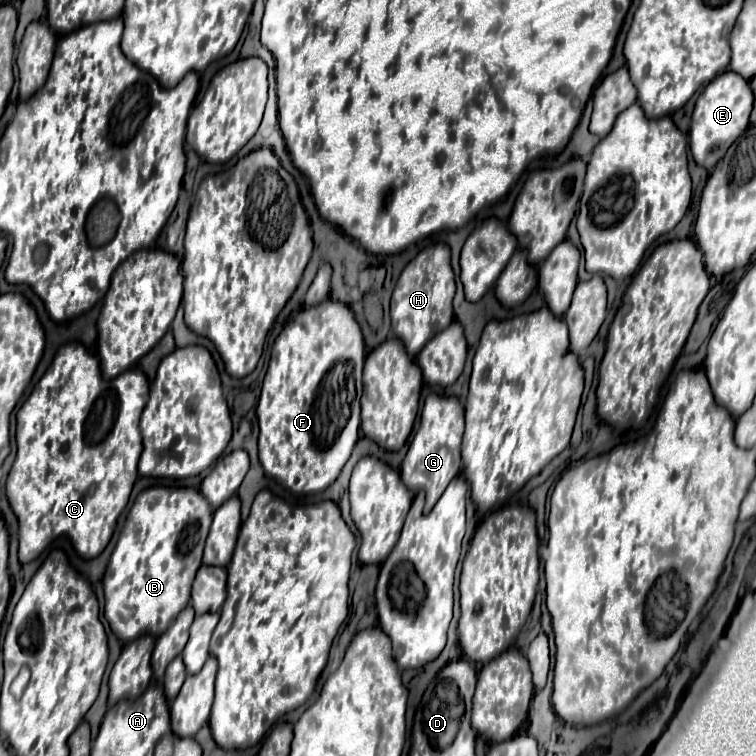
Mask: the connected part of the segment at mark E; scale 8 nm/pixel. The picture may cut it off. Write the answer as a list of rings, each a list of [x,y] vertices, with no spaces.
[[[731,70],[719,74],[713,82],[709,82],[709,86],[705,86],[693,110],[691,130],[689,130],[691,154],[699,166],[703,166],[709,172],[715,168],[715,164],[723,158],[725,150],[747,130],[751,108],[753,108],[753,92],[749,88],[749,82]]]

